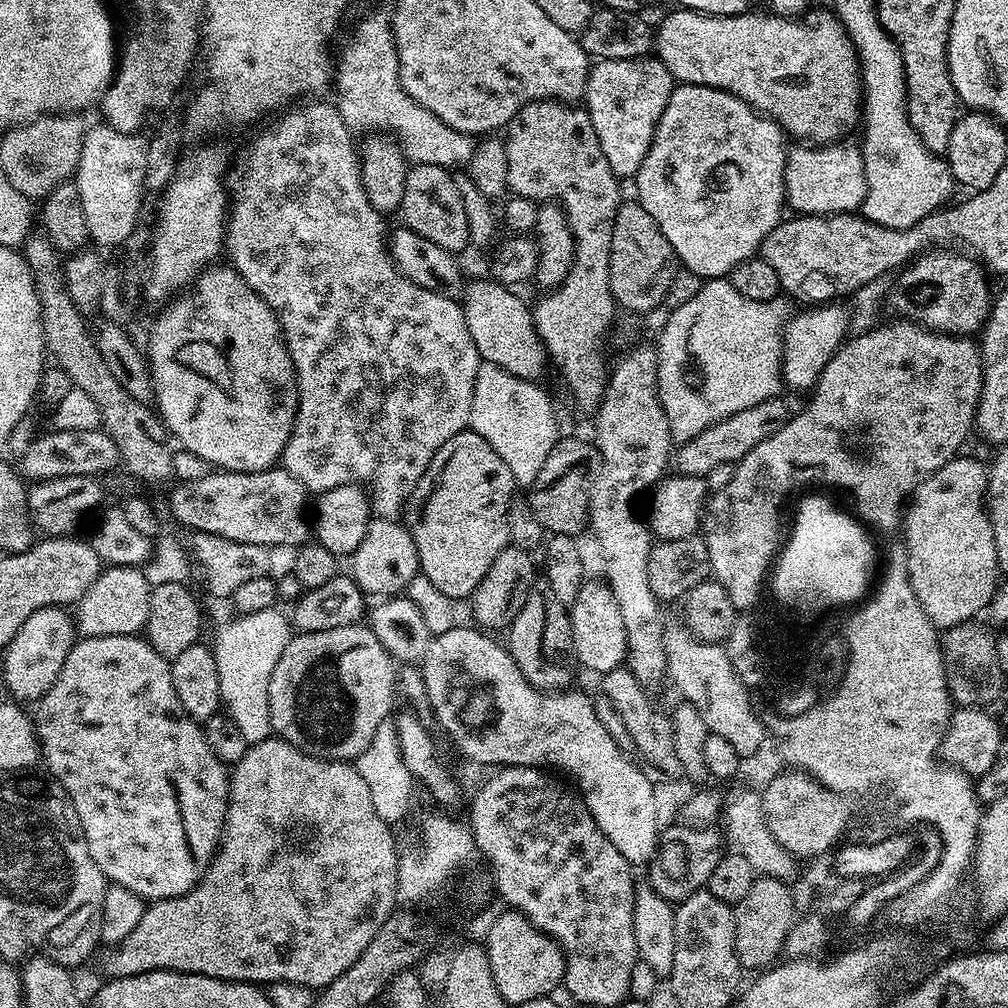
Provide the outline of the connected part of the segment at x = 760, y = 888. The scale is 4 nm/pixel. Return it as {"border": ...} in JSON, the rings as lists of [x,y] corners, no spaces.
{"border":[[[769,876],[759,877],[754,886],[734,906],[734,946],[736,956],[740,959],[741,969],[756,968],[764,970],[777,963],[783,953],[786,934],[792,929],[792,890],[785,881],[775,880]]]}

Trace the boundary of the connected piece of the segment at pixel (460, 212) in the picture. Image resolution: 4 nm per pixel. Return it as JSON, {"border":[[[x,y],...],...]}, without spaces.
{"border":[[[413,164],[407,169],[398,212],[404,215],[403,227],[414,230],[414,234],[422,234],[422,238],[430,238],[430,242],[442,246],[442,250],[460,254],[464,247],[469,247],[462,194],[456,185],[456,176],[442,165]]]}

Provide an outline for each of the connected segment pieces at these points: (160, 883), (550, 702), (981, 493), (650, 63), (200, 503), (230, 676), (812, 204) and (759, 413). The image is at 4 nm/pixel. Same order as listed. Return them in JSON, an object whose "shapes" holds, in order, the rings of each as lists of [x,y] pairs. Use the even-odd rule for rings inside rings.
{"shapes":[[[[85,636],[73,643],[70,654],[66,654],[66,662],[50,690],[38,702],[40,708],[34,712],[36,738],[40,742],[43,763],[48,763],[51,779],[68,791],[70,802],[78,814],[78,822],[84,831],[86,842],[90,846],[90,858],[102,870],[105,881],[126,886],[126,890],[134,890],[134,894],[144,897],[145,901],[169,900],[175,896],[186,894],[199,882],[208,869],[208,864],[220,847],[220,838],[224,830],[224,819],[228,813],[229,769],[218,758],[214,758],[214,750],[206,746],[204,729],[197,721],[182,710],[182,702],[178,702],[178,690],[174,690],[172,669],[169,661],[149,646],[147,639],[134,636]]],[[[407,596],[389,597],[375,604],[378,605],[376,605],[373,610],[371,607],[368,614],[369,628],[372,629],[372,633],[382,642],[382,646],[386,648],[387,652],[395,661],[408,666],[415,666],[420,670],[421,676],[425,680],[426,694],[429,696],[429,706],[432,708],[435,723],[440,723],[441,730],[452,739],[453,746],[456,747],[466,759],[473,760],[476,764],[496,764],[492,766],[521,764],[527,768],[555,770],[557,773],[565,772],[565,774],[573,780],[571,783],[578,789],[579,795],[584,801],[584,805],[587,806],[590,810],[590,814],[594,818],[594,822],[598,822],[598,830],[602,830],[602,834],[606,834],[606,838],[610,838],[610,842],[614,842],[614,847],[618,850],[618,854],[622,854],[622,858],[626,858],[628,863],[633,866],[639,866],[639,864],[641,864],[641,866],[647,866],[652,863],[652,859],[656,856],[656,845],[662,831],[662,823],[660,824],[659,818],[656,817],[655,790],[657,791],[657,789],[654,787],[653,780],[642,770],[638,770],[638,766],[634,766],[634,762],[630,762],[626,758],[626,754],[622,754],[622,750],[618,750],[614,738],[610,738],[610,734],[606,734],[606,726],[602,726],[602,722],[598,722],[596,705],[593,697],[589,695],[589,693],[587,696],[584,692],[576,692],[577,690],[543,692],[542,689],[535,688],[530,682],[526,682],[522,670],[518,670],[518,666],[514,662],[512,655],[508,653],[507,647],[505,647],[501,641],[499,644],[499,642],[492,637],[495,635],[489,634],[479,627],[471,626],[472,628],[464,628],[464,626],[457,626],[446,630],[445,633],[433,635],[431,630],[427,628],[426,622],[423,621],[418,606]]],[[[957,455],[955,460],[946,462],[946,466],[926,477],[912,491],[902,516],[902,533],[905,536],[902,547],[908,554],[910,582],[922,610],[940,630],[947,630],[979,617],[979,612],[983,613],[989,607],[998,587],[996,576],[1001,575],[994,546],[994,530],[986,507],[989,469],[982,461],[971,460],[964,455]]],[[[639,56],[637,60],[596,60],[591,65],[586,107],[592,119],[594,134],[598,134],[602,154],[606,154],[606,162],[610,162],[610,170],[614,170],[617,178],[635,177],[636,171],[642,166],[642,158],[646,158],[650,150],[656,124],[662,118],[662,110],[666,110],[666,102],[670,102],[673,87],[673,78],[659,58]]],[[[282,466],[263,468],[261,472],[213,470],[206,478],[173,484],[168,508],[182,527],[189,528],[189,533],[218,534],[234,542],[250,542],[269,550],[276,550],[279,544],[309,543],[310,520],[304,517],[304,503],[310,500],[309,493],[302,482]]],[[[273,606],[257,612],[246,612],[237,615],[237,620],[228,620],[220,628],[216,636],[216,644],[212,653],[218,666],[218,686],[223,711],[237,724],[238,730],[246,737],[248,745],[257,744],[273,735],[270,722],[270,674],[274,674],[274,666],[278,666],[278,658],[282,658],[282,650],[286,650],[290,639],[290,620],[287,615]]],[[[845,142],[827,146],[796,146],[788,152],[784,167],[784,194],[791,211],[805,216],[838,216],[852,214],[863,205],[866,186],[864,153]]],[[[779,395],[766,398],[766,402],[758,402],[758,406],[750,406],[747,410],[738,410],[738,414],[732,414],[728,418],[722,418],[710,426],[706,426],[700,434],[681,443],[674,452],[674,468],[681,476],[707,477],[710,470],[714,470],[719,464],[735,465],[743,456],[750,454],[758,442],[770,438],[770,434],[778,434],[782,426],[786,426],[790,415],[788,404],[780,400]]]]}

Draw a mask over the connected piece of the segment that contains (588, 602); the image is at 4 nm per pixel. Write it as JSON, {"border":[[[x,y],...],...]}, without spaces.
{"border":[[[589,579],[578,590],[578,598],[570,606],[572,617],[572,651],[575,659],[584,668],[595,674],[612,672],[625,663],[628,655],[626,626],[622,626],[622,613],[618,611],[618,602],[609,590],[607,583],[599,579]]]}

